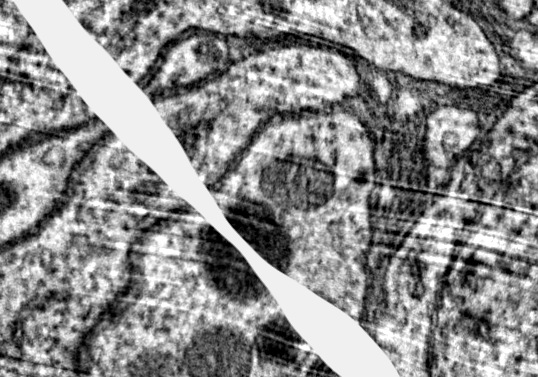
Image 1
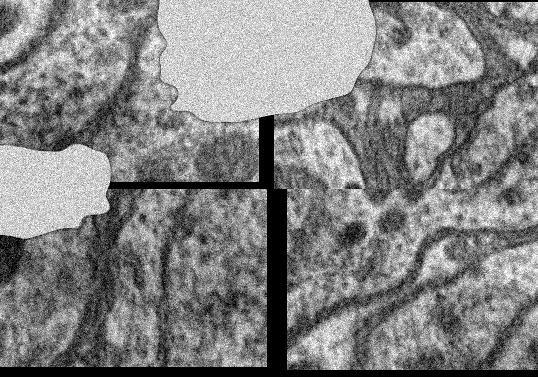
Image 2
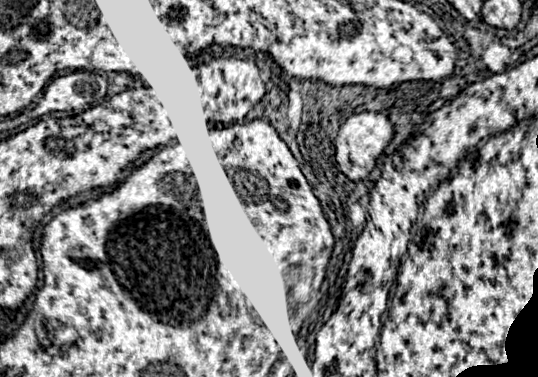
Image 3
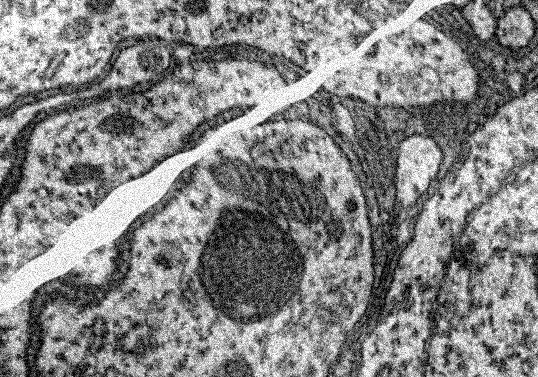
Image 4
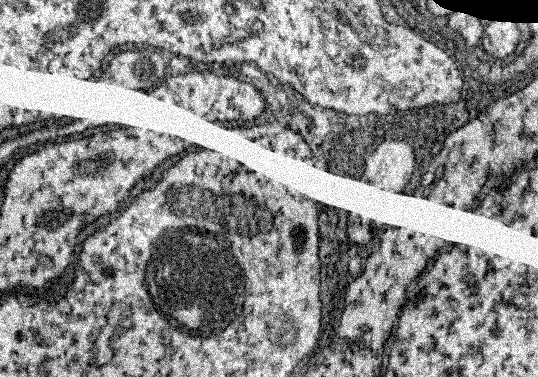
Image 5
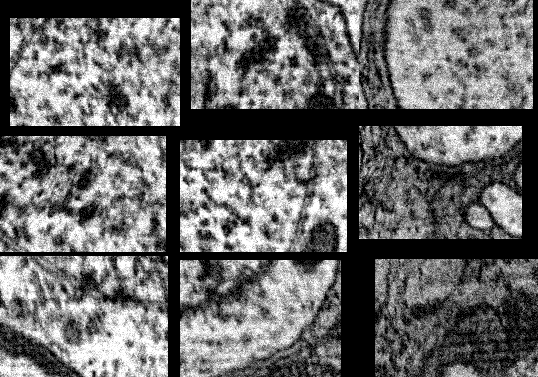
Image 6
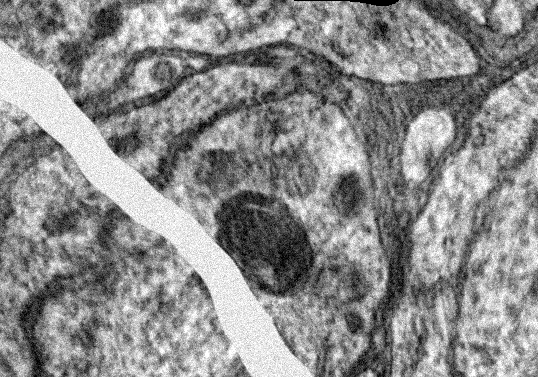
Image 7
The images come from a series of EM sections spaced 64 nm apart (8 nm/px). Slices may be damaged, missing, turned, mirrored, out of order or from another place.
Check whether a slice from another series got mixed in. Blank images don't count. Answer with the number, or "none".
6

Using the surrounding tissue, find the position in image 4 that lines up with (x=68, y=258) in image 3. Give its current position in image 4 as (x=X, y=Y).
(x=165, y=262)

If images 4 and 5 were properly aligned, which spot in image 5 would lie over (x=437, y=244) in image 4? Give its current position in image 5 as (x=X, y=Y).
(x=390, y=283)

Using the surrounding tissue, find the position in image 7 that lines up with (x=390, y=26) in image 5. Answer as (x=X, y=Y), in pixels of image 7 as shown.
(x=408, y=0)

